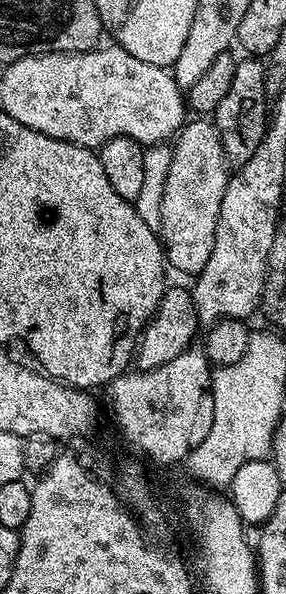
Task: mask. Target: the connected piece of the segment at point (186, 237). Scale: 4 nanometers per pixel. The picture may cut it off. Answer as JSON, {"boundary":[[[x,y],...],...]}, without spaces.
{"boundary":[[[193,119],[197,120],[185,120],[171,144],[173,157],[167,183],[163,185],[163,218],[159,229],[166,261],[179,271],[190,274],[201,272],[203,266],[207,266],[207,258],[211,258],[219,206],[223,206],[223,190],[231,175],[219,130],[212,119]]]}

